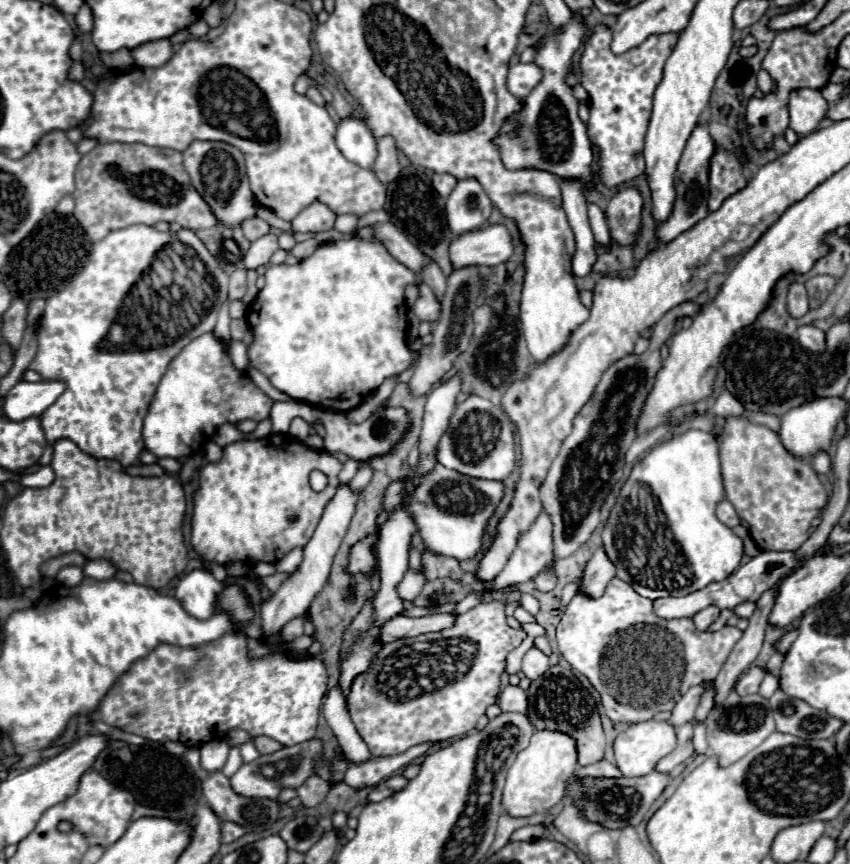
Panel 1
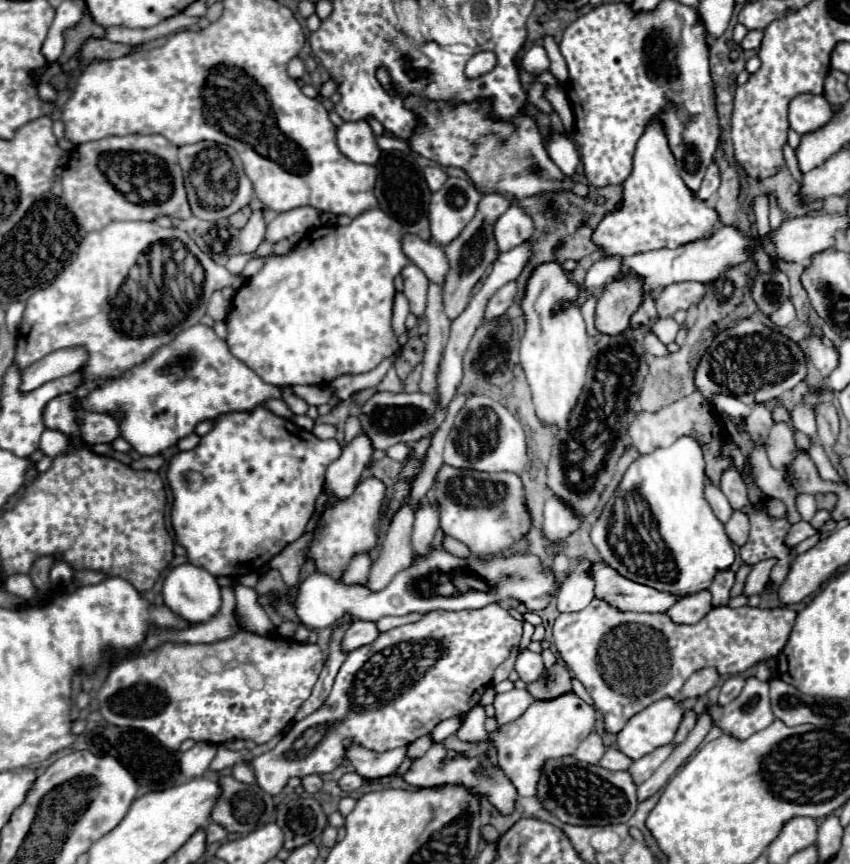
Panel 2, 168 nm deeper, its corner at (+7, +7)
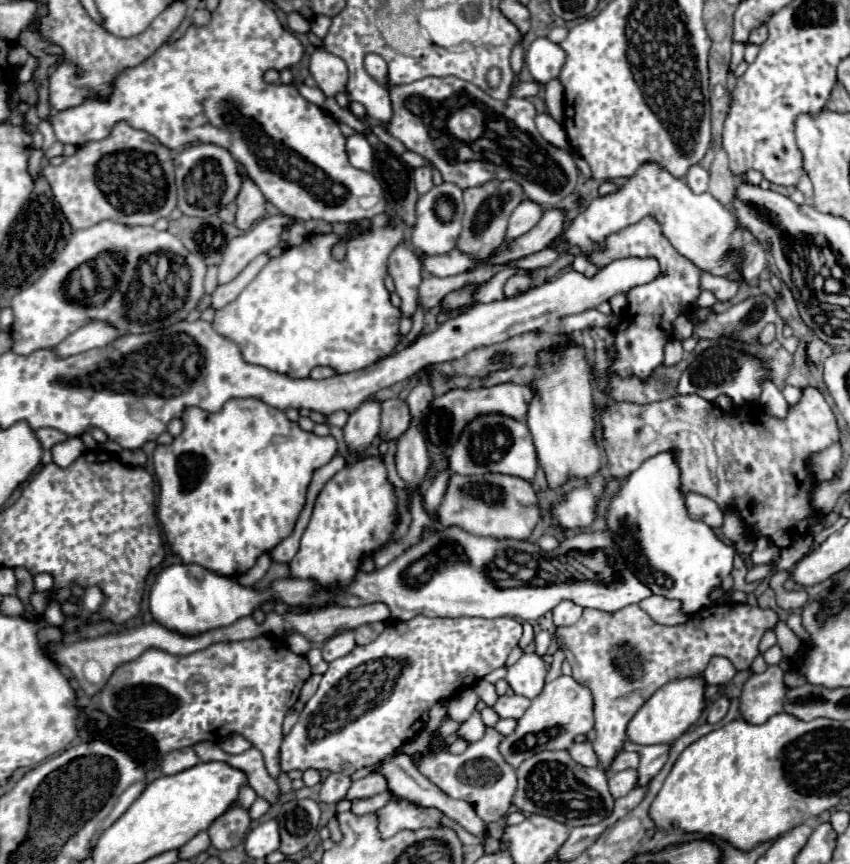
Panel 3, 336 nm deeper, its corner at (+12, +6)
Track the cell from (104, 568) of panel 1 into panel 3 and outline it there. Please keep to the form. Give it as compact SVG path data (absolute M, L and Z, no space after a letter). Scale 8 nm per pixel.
M36 574L34 576L34 588L36 592L42 592L42 590L50 590L54 586L54 578L50 574Z

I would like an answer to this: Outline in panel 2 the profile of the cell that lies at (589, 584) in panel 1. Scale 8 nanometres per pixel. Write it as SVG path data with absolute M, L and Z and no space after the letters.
M579 559L565 575L557 593L557 609L561 613L581 611L593 601L593 579L587 573L589 561L591 559Z

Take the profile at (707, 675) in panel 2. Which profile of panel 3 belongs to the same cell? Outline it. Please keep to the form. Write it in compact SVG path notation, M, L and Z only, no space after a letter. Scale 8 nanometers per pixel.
M716 656L716 658L710 660L708 668L704 670L702 680L706 682L706 686L710 686L710 684L722 686L722 684L726 684L728 680L732 680L734 674L736 674L736 670L734 670L734 666L730 664L730 660L728 660L728 658L722 658L722 656Z

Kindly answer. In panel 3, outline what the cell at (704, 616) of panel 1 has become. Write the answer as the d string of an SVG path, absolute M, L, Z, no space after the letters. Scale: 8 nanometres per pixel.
M650 596L646 600L640 602L640 608L644 612L648 612L648 616L664 626L678 626L684 624L690 616L684 614L680 602L676 600L668 600L664 596Z

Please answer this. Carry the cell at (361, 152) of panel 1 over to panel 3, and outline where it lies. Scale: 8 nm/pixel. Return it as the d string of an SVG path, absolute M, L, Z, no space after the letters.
M364 134L348 136L346 138L346 152L348 152L348 160L352 166L356 166L360 170L372 170L374 152L372 152L372 146L368 144Z

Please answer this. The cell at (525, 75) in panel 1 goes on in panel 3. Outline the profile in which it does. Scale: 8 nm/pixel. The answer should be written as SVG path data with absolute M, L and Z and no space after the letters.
M536 38L524 56L526 68L540 84L546 84L548 80L556 78L560 74L560 68L564 66L564 60L564 50L548 38Z

